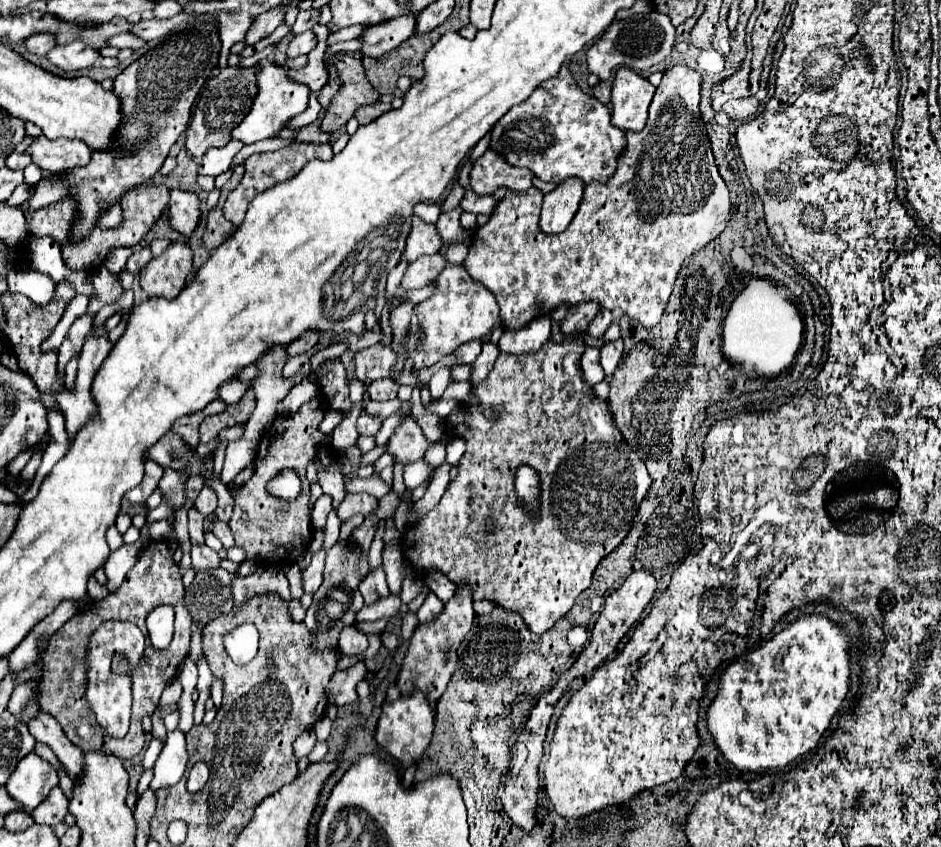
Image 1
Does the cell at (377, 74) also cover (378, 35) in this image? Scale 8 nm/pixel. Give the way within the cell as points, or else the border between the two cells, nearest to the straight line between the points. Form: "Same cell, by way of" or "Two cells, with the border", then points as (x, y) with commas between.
Two cells, with the border (360, 52), (376, 59), (401, 46), (401, 43), (404, 42)

